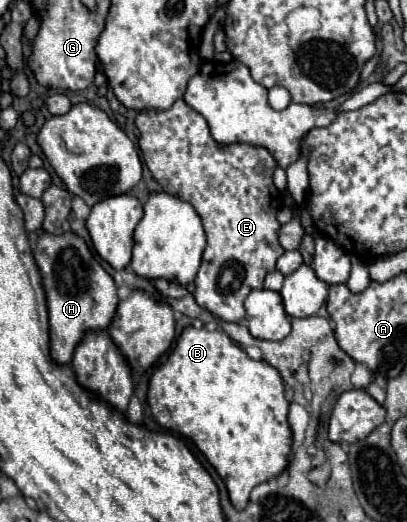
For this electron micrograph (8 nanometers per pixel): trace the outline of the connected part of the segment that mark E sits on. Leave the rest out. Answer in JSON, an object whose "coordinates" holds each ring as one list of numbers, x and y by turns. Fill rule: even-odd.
{"coordinates":[[177,100,169,110,139,110,139,112,137,112,137,118,135,118,135,126,139,128,139,134,141,134,141,136,139,136,139,150,143,152,143,160,145,160,147,168,151,170,153,178,163,186,165,192,177,194,179,198,191,202,193,208,197,210,197,214,199,214,201,220,203,220,203,228,205,228,205,234,207,234,207,248,205,248,205,252,203,252,201,268,199,268,199,272,197,272,197,276,195,276,195,300,197,300,197,304,203,306,205,310,209,310,211,314,219,316,219,318,225,320,225,322,239,322,239,320,243,320,243,318,245,318,243,300,247,298,247,294,249,294,251,290,263,288,263,278,265,278,265,274,271,272,271,270,275,270,277,258,285,252,285,250,281,248,281,244,279,244,279,228,281,228,281,226,279,226,279,222,277,222,277,218,275,218,277,210,279,210,281,204,283,204,283,194,279,194,279,190,273,186,273,170,275,170,275,166,277,166,275,158,269,154,267,148,257,148,257,146,251,146,251,144,245,144,245,142,243,142,243,144,227,144,225,148,219,148,219,144,213,140,213,136,211,136,211,132,209,132,207,120,205,120,199,112,195,112,189,104,185,104,185,100]]}

